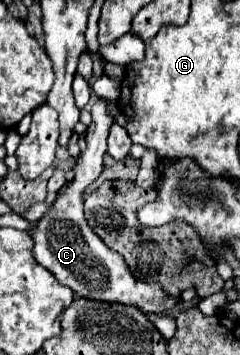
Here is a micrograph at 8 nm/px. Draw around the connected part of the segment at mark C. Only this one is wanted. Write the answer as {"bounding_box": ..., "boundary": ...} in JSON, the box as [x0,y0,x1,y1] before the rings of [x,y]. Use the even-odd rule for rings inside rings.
{"bounding_box":[29,100,177,314],"boundary":[[[101,100],[91,108],[93,122],[87,128],[87,148],[79,154],[77,164],[73,168],[73,178],[65,184],[65,188],[57,194],[55,202],[47,208],[47,212],[37,220],[35,228],[29,232],[35,246],[33,246],[33,258],[45,266],[57,280],[71,288],[73,294],[89,298],[89,300],[103,300],[103,302],[119,302],[119,304],[131,304],[143,312],[159,314],[163,310],[169,310],[177,304],[175,298],[169,298],[159,284],[145,284],[131,276],[125,260],[109,250],[103,240],[89,228],[85,216],[83,216],[83,194],[89,188],[91,182],[95,182],[103,170],[103,156],[107,152],[107,136],[109,128],[113,124],[113,118],[109,114],[109,106],[115,106],[107,100]]]}

